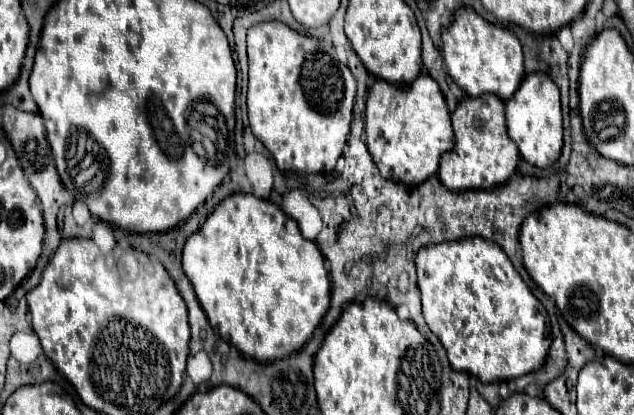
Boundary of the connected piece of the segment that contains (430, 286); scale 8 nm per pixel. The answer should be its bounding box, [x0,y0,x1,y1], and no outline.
[416,238,552,384]

